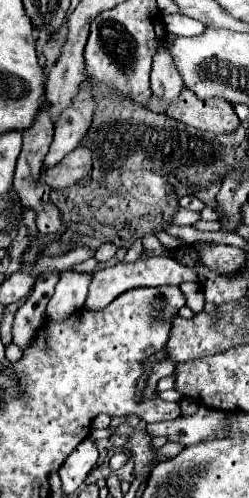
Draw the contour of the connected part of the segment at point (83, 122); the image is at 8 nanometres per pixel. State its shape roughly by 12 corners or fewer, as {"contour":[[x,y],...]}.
{"contour":[[85,82],[55,124],[43,168],[57,166],[89,130],[95,98]]}

